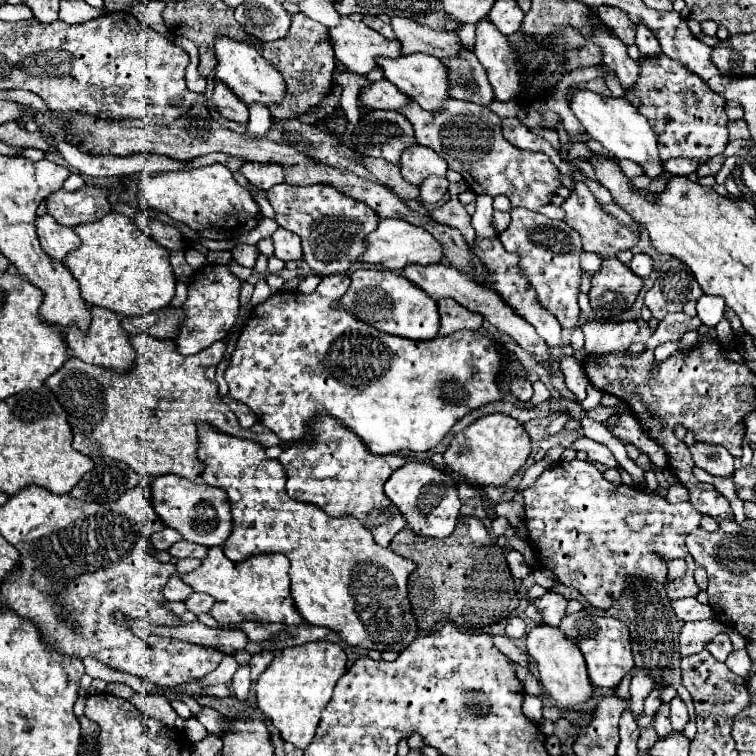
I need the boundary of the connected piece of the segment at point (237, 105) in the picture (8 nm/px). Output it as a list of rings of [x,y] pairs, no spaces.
[[[214,80],[212,102],[224,118],[230,118],[230,120],[236,120],[236,122],[248,120],[248,106],[238,96],[234,96],[234,92],[230,92],[228,84],[222,82],[222,80]]]

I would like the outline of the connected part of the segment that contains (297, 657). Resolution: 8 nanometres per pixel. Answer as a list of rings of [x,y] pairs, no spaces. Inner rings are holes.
[[[322,640],[284,648],[282,656],[278,654],[274,662],[266,668],[266,672],[258,678],[256,688],[258,708],[280,730],[284,742],[290,742],[296,748],[306,750],[314,738],[322,708],[326,708],[326,704],[330,702],[332,690],[344,674],[346,674],[346,654],[334,642]]]

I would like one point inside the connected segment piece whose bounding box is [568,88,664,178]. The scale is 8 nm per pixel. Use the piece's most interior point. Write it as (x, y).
(610, 121)

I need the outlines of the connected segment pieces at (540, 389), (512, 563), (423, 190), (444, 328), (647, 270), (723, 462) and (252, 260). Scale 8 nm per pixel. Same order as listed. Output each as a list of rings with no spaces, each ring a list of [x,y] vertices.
[[[534,382],[534,394],[536,396],[530,400],[530,404],[540,404],[540,402],[550,398],[550,390],[548,390],[548,386],[544,382]]]
[[[508,550],[506,552],[506,560],[508,560],[508,566],[510,566],[510,572],[514,578],[526,578],[530,574],[530,568],[524,564],[524,558],[520,552],[516,550]]]
[[[436,176],[426,178],[426,180],[420,184],[420,200],[422,200],[424,204],[432,204],[432,206],[434,206],[434,204],[438,204],[438,202],[442,200],[446,188],[448,188],[448,180],[440,180],[440,178],[436,178]]]
[[[442,298],[438,300],[438,310],[440,310],[440,334],[454,334],[458,330],[478,330],[484,322],[482,314],[474,314],[462,304],[458,304],[452,298]]]
[[[634,254],[630,262],[630,270],[640,278],[648,278],[652,274],[652,258],[648,254]]]
[[[696,442],[696,444],[690,446],[690,452],[692,452],[692,458],[694,458],[694,464],[704,468],[712,476],[726,478],[735,471],[734,458],[722,446]]]
[[[238,244],[238,246],[234,246],[232,254],[234,254],[234,260],[238,264],[252,268],[256,264],[260,252],[258,252],[258,246],[256,244]]]

